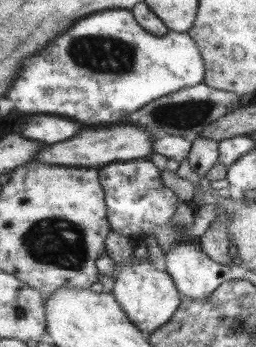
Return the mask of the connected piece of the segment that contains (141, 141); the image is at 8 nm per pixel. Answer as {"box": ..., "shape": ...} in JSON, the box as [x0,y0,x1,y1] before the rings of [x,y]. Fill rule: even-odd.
{"box":[34,124,154,169],"shape":[[[144,124],[114,125],[104,129],[82,129],[74,139],[65,142],[47,144],[42,151],[38,151],[34,160],[50,165],[65,165],[65,167],[86,167],[100,169],[112,163],[128,162],[132,160],[150,158],[153,154],[154,135],[148,132]]]}

